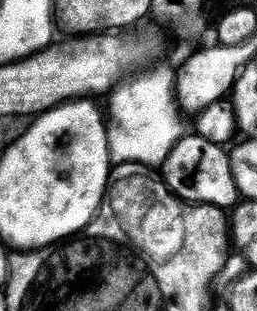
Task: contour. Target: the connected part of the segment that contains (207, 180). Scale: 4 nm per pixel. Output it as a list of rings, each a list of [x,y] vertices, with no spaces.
[[[196,133],[187,134],[174,147],[164,164],[166,186],[184,203],[230,209],[239,202],[238,186],[226,147],[212,145]]]

